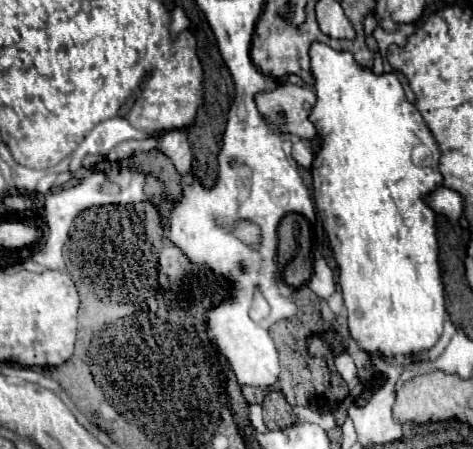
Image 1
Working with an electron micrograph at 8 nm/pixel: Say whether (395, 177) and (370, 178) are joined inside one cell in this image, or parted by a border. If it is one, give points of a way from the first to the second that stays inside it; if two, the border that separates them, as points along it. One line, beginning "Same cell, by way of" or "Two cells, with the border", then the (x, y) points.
Same cell, by way of (383, 176)

